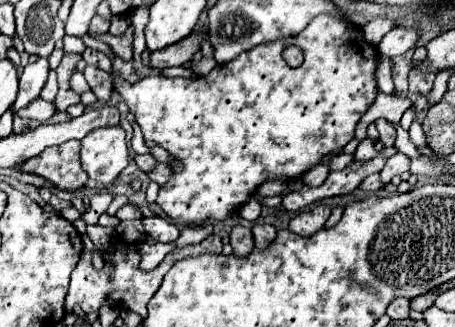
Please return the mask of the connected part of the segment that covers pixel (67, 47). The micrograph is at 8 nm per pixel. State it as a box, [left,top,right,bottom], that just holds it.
[64,35,86,53]

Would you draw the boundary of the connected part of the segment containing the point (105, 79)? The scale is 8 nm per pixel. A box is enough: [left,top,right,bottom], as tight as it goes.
[84,65,112,101]

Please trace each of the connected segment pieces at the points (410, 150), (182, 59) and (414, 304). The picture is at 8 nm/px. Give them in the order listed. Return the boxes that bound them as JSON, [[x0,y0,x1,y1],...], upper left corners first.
[[392,123,418,157],[150,33,206,69],[410,289,436,311]]

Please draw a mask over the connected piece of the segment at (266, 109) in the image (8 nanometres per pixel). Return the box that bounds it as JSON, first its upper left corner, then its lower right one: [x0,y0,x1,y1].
[114,15,380,225]

